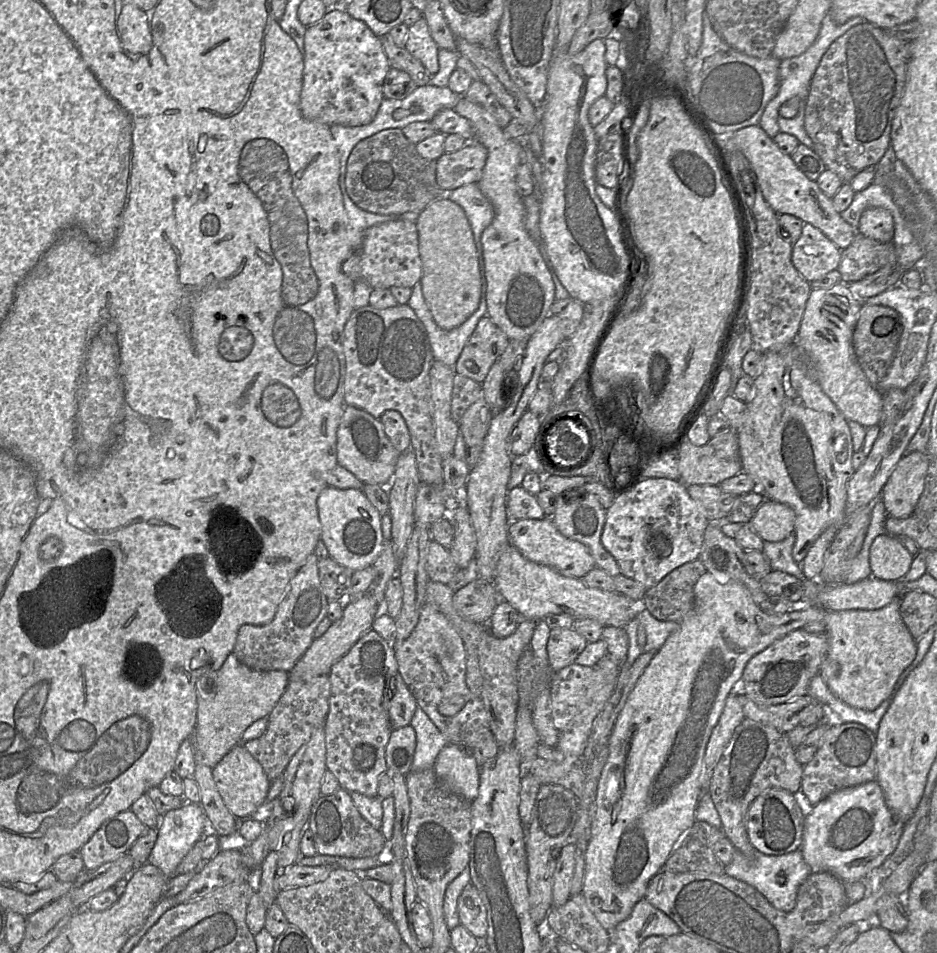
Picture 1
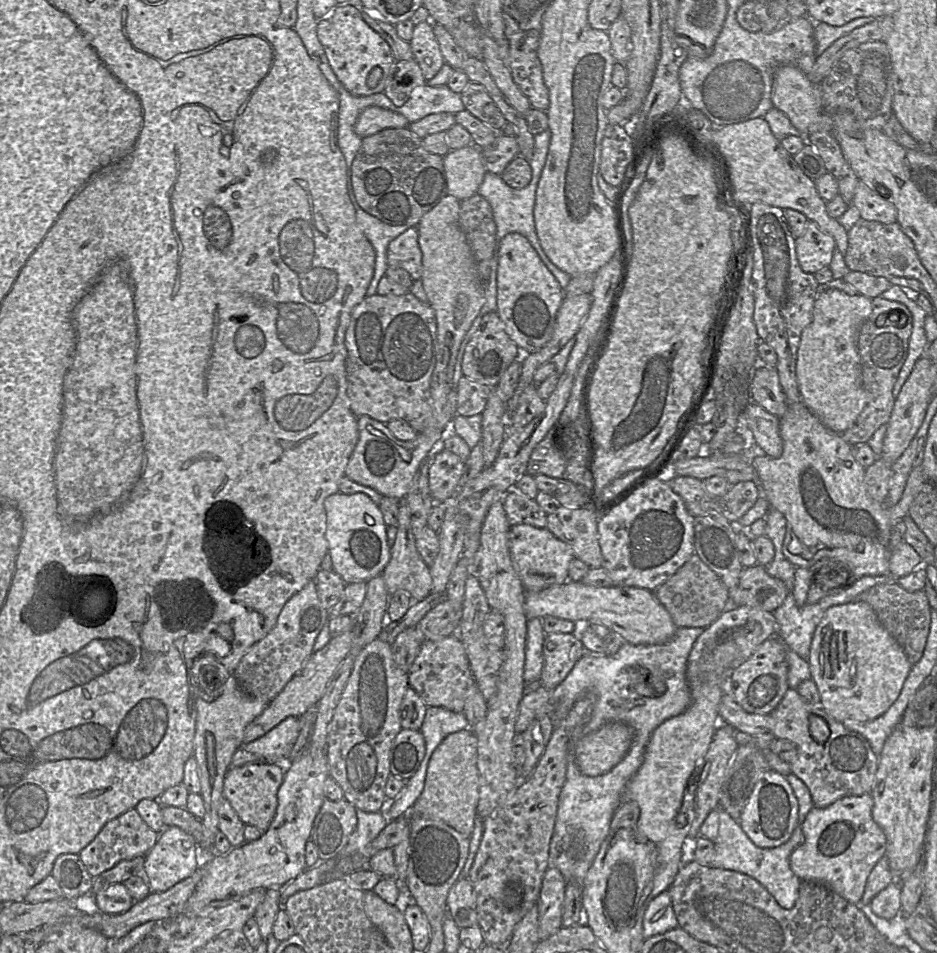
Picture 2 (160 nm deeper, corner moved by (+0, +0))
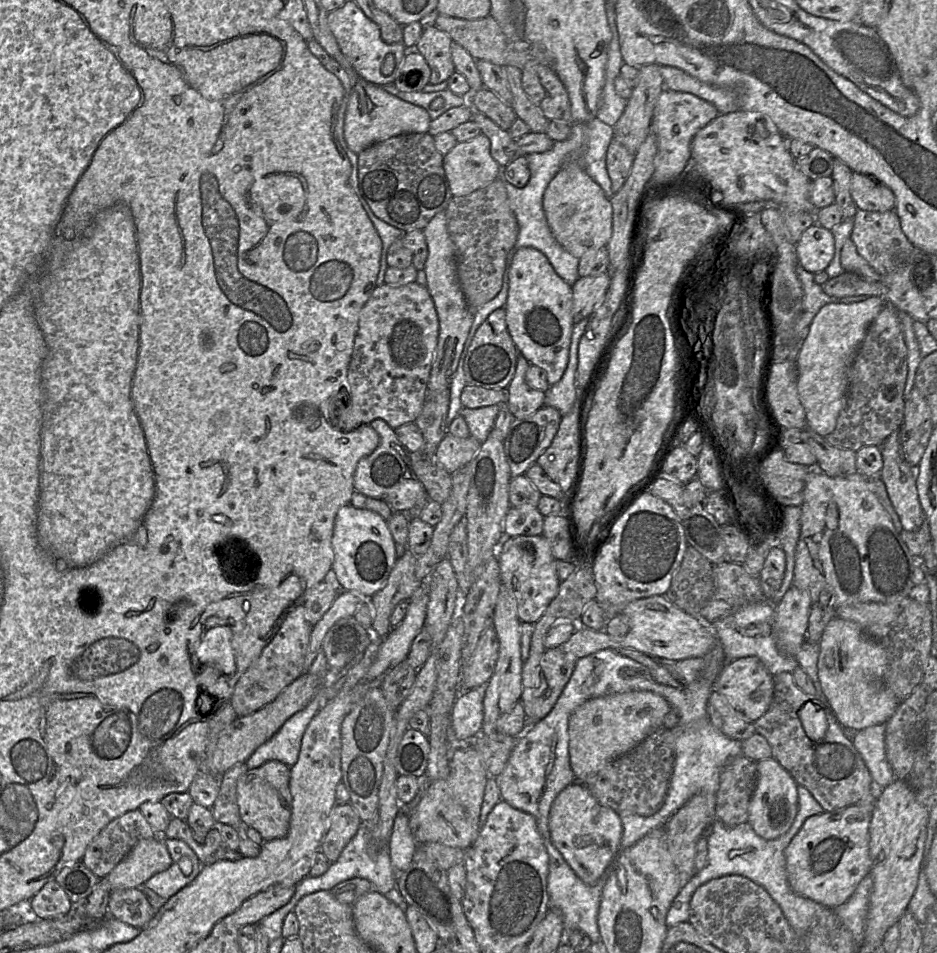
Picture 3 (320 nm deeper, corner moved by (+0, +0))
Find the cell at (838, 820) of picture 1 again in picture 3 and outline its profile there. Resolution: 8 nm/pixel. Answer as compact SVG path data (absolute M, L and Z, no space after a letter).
M857 804L807 818L784 850L788 883L798 895L826 908L845 903L872 867L869 826L873 812Z

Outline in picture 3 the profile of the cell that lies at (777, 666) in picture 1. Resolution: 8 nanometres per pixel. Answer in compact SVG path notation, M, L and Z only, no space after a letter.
M748 656L728 662L714 682L713 691L723 695L745 721L755 723L764 715L772 702L774 694L773 676L757 657Z

